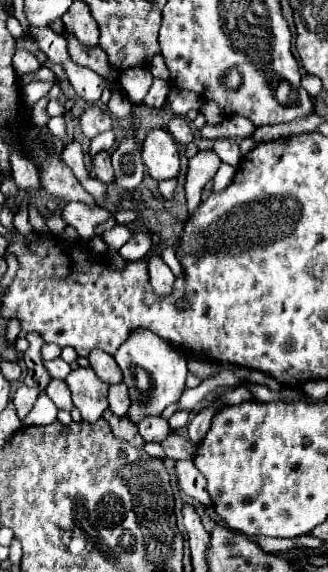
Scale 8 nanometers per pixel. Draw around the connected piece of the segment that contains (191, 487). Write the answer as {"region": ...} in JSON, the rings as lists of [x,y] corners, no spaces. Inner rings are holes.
{"region":[[[176,460],[176,480],[178,480],[178,488],[192,496],[198,504],[202,504],[208,512],[216,512],[214,504],[206,492],[206,480],[204,476],[196,470],[192,460]]]}

